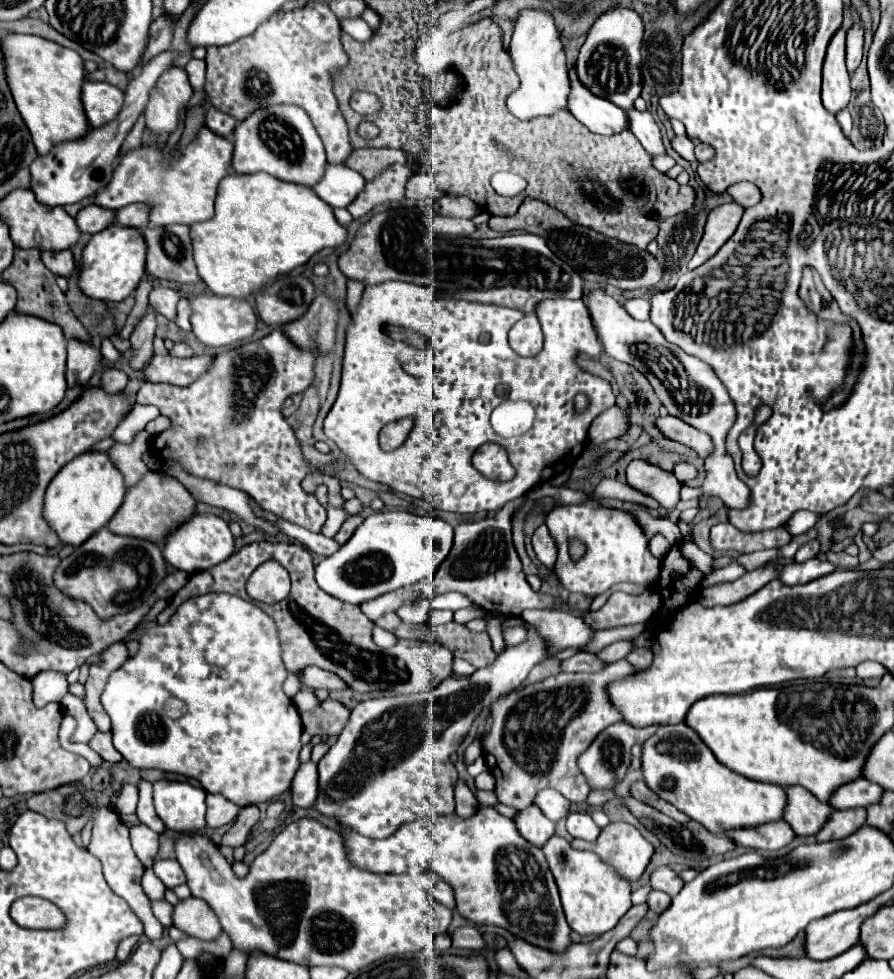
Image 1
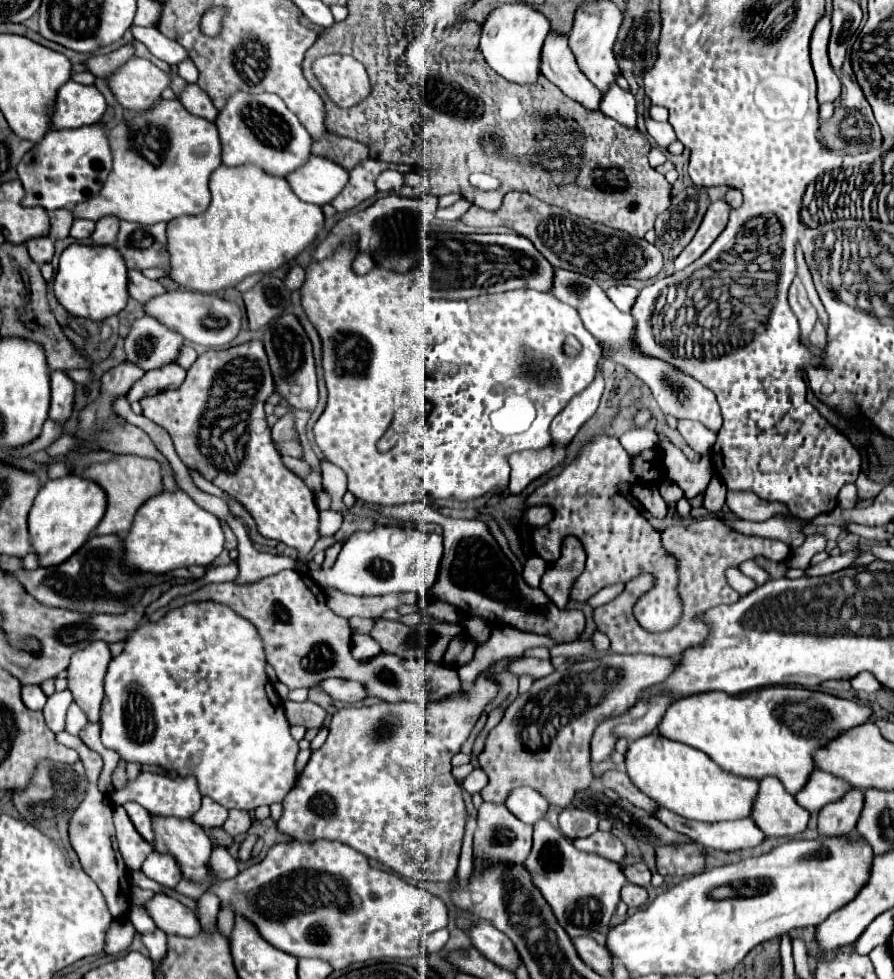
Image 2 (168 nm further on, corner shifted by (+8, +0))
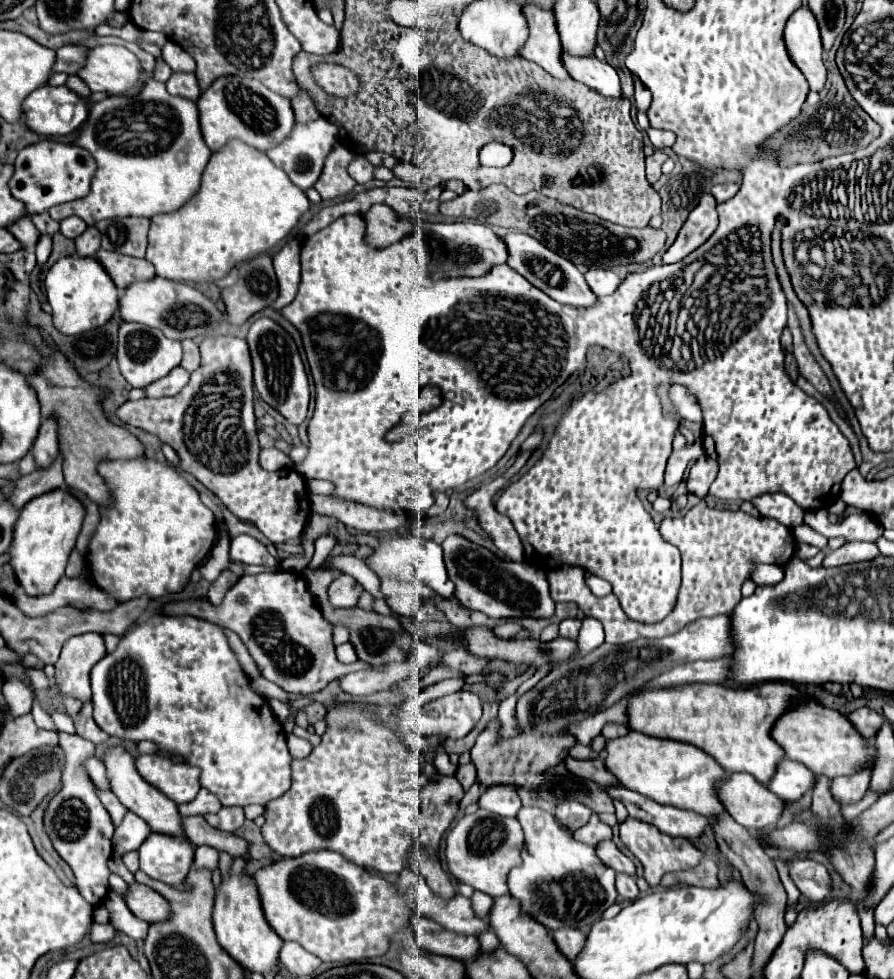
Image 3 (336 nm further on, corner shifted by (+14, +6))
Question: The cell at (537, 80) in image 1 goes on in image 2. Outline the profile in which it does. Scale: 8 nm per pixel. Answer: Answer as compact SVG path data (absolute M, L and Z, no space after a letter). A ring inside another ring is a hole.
M508 2L490 12L484 22L480 50L492 70L516 84L532 84L540 76L540 50L550 32L550 20L524 2Z

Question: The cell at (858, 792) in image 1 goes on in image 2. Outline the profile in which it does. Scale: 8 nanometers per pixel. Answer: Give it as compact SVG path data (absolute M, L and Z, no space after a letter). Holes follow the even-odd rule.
M816 770L812 772L808 784L800 790L800 794L796 794L796 802L806 810L816 812L826 804L836 802L838 798L844 798L848 790L852 790L852 786L848 786L848 782L844 782L842 778Z

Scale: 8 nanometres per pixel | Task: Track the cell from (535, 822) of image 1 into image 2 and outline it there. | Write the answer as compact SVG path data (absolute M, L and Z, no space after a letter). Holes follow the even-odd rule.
M482 804L478 810L478 828L474 834L474 856L478 862L490 864L496 860L524 862L532 850L532 826L516 820L516 816L500 804Z

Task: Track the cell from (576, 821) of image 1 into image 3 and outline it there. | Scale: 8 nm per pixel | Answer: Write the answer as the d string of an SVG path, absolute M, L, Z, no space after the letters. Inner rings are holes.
M562 802L556 806L556 818L560 824L564 824L568 830L578 830L590 820L592 812L584 804L578 802Z

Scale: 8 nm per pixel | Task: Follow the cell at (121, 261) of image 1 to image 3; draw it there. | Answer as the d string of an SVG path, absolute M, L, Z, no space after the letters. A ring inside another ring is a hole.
M68 256L58 260L44 278L46 298L52 306L52 322L64 336L94 330L106 324L118 308L118 290L106 270L94 258Z

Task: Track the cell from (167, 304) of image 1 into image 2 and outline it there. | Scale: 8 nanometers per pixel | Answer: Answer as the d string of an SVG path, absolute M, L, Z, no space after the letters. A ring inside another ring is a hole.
M130 270L128 272L128 292L134 300L144 304L144 302L148 302L148 298L164 294L166 290L158 280L148 280L146 276L142 276L142 272Z

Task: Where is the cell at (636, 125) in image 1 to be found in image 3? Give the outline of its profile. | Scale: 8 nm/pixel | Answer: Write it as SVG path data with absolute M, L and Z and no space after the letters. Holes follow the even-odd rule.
M562 50L562 66L566 66L570 78L584 82L602 96L622 96L618 74L608 62L600 62L596 56L570 56L570 52Z

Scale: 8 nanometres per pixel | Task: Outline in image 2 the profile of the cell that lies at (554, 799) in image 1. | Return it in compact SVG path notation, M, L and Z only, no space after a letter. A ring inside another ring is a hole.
M516 788L506 800L506 808L520 818L526 824L536 824L540 818L548 812L548 800L542 794L536 794L536 790L528 788Z

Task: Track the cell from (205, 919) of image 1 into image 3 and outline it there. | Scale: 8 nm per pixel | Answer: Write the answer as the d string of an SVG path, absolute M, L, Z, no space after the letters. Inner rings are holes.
M138 882L128 884L128 890L122 894L126 906L136 918L146 920L148 924L164 922L170 916L170 906L158 892L154 892L148 886L142 886Z

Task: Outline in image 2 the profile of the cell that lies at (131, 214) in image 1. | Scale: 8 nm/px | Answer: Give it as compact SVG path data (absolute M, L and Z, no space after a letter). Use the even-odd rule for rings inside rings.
M108 216L108 218L100 218L96 222L96 230L92 234L94 244L114 244L118 228L120 228L120 218L116 216Z

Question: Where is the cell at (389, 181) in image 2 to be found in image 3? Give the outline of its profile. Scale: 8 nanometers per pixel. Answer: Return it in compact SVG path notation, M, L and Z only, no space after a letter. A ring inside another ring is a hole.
M356 156L352 160L352 164L348 164L348 174L358 182L358 184L366 184L372 180L372 172L374 166L364 158L364 156Z

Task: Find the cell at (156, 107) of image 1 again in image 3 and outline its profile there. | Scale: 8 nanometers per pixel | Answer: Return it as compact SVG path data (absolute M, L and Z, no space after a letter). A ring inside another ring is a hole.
M94 46L86 54L86 62L76 76L80 76L92 92L106 92L108 96L124 94L140 76L138 58L124 46Z

